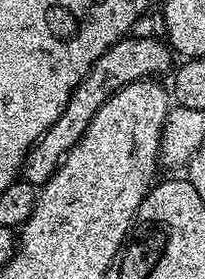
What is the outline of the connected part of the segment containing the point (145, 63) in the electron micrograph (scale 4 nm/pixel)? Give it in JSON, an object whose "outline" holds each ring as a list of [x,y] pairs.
{"outline":[[[128,37],[109,45],[109,49],[105,49],[105,53],[97,57],[93,69],[89,69],[87,76],[73,89],[61,117],[57,117],[57,121],[53,121],[53,125],[49,125],[49,129],[45,129],[45,133],[27,151],[23,159],[22,182],[31,183],[37,189],[47,183],[69,149],[73,149],[85,129],[89,129],[89,121],[97,117],[97,109],[101,109],[101,105],[105,105],[105,101],[109,101],[109,97],[113,97],[113,93],[117,93],[125,85],[142,79],[163,77],[159,75],[168,70],[167,75],[173,67],[171,59],[173,60],[173,52],[170,46],[159,37]]]}

